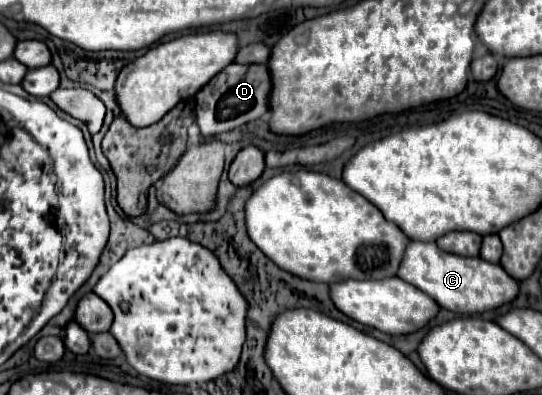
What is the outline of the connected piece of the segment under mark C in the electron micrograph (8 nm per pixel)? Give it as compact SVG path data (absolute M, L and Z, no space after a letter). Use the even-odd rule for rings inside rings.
M414 241L404 249L398 277L430 295L440 307L454 313L482 313L512 301L518 293L516 281L496 263L482 257L462 257L442 251L434 241Z

